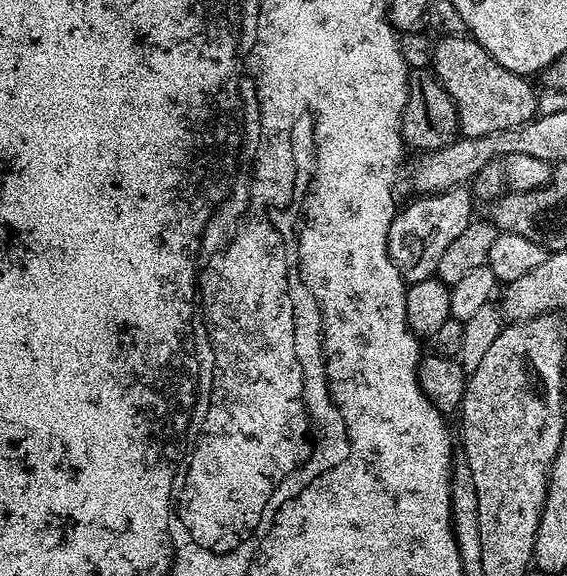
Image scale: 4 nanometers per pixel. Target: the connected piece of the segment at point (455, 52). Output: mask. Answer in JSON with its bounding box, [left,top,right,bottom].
[430,36,537,139]

